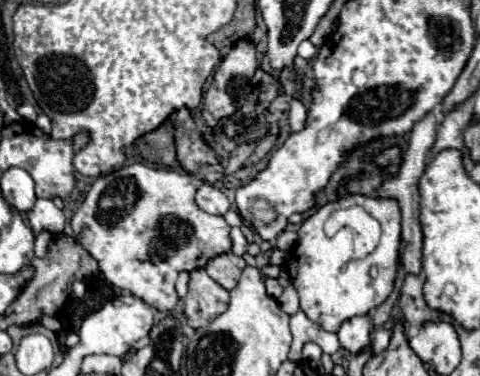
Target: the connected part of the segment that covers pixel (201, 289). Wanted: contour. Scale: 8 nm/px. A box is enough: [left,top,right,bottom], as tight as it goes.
[183,269,229,329]

